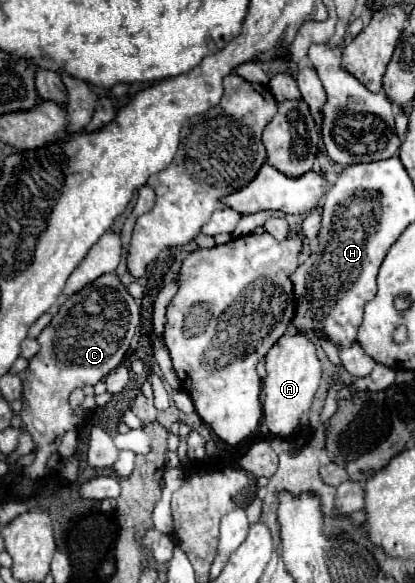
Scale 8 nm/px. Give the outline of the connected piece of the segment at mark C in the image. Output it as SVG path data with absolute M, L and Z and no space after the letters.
M107 273L81 291L69 295L53 315L51 323L39 333L37 341L41 349L33 361L29 361L27 387L23 387L21 409L21 419L37 443L35 461L29 467L23 467L27 477L41 479L47 473L47 459L57 451L65 431L81 427L83 419L77 417L69 407L69 393L75 387L97 383L107 373L117 369L129 349L137 325L137 303L131 295L127 295L117 275Z

